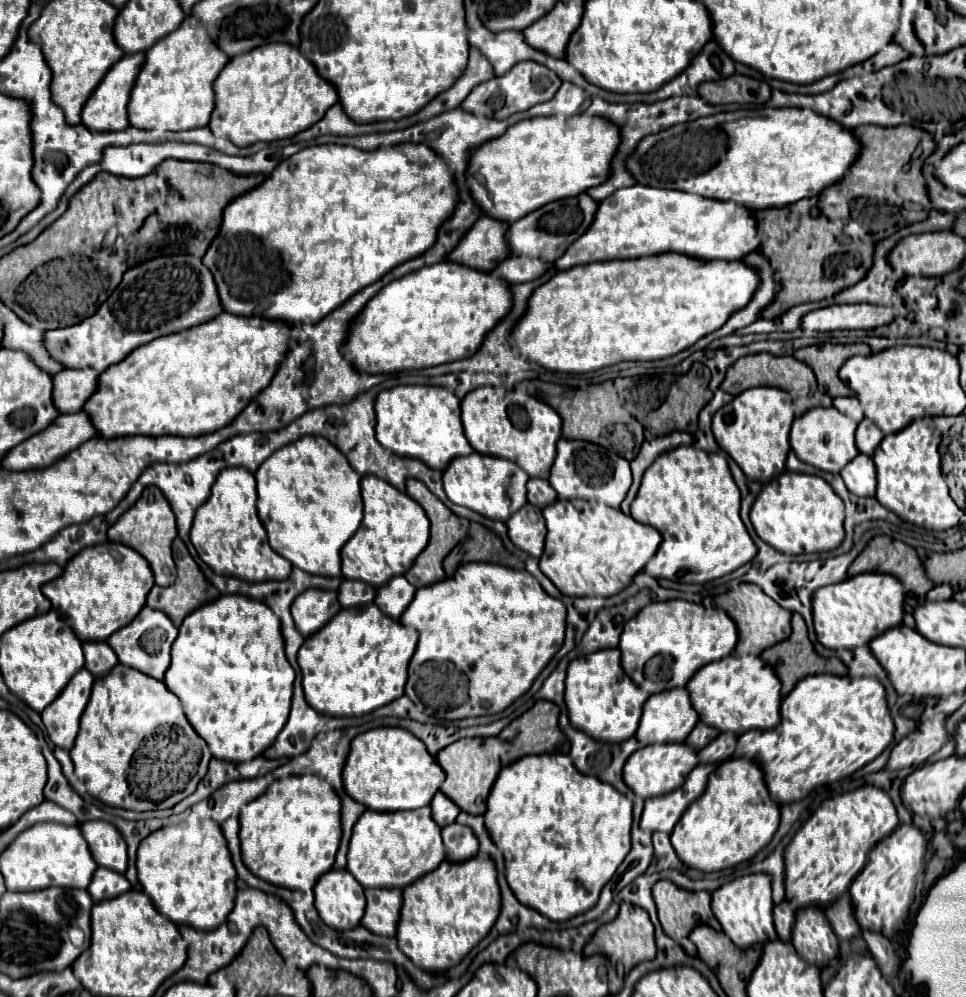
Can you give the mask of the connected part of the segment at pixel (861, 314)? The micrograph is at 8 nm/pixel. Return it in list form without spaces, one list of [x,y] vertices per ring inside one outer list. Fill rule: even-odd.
[[[869,303],[859,305],[831,305],[811,311],[803,317],[801,329],[833,331],[833,329],[873,329],[887,325],[895,319],[891,307],[879,307]]]

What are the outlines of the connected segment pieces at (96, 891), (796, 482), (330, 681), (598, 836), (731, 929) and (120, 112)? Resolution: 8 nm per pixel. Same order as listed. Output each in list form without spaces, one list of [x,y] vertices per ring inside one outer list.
[[[99,867],[93,873],[91,885],[87,887],[87,891],[91,893],[95,903],[99,903],[103,899],[117,897],[117,895],[121,895],[121,893],[125,893],[129,889],[131,889],[131,883],[125,879],[125,875],[121,875],[117,871],[111,871],[107,867]]]
[[[785,471],[777,479],[763,485],[759,497],[751,507],[751,523],[757,535],[777,551],[821,553],[839,547],[845,537],[843,531],[845,505],[841,497],[817,475]]]
[[[375,603],[341,609],[341,613],[337,613],[329,625],[325,625],[325,629],[319,629],[307,637],[297,653],[297,661],[303,673],[305,697],[309,697],[309,705],[313,705],[313,709],[333,717],[357,717],[371,713],[403,695],[407,683],[407,665],[415,653],[415,647],[417,631],[391,617],[385,617],[385,613],[381,613]]]
[[[527,755],[527,757],[521,757],[519,761],[501,769],[501,773],[499,773],[499,777],[497,777],[497,781],[491,789],[489,801],[487,801],[485,825],[489,825],[489,833],[493,833],[493,841],[497,841],[497,847],[503,851],[505,867],[507,867],[507,883],[513,889],[515,897],[523,905],[537,909],[541,915],[549,917],[551,921],[567,921],[567,919],[571,919],[579,913],[589,911],[597,903],[601,889],[605,887],[605,883],[613,877],[617,867],[627,857],[627,853],[631,849],[631,823],[633,823],[633,811],[631,809],[633,809],[633,803],[623,793],[619,793],[615,787],[599,781],[595,775],[579,773],[573,767],[573,761],[571,761],[569,755]]]
[[[753,873],[739,877],[713,893],[711,907],[715,917],[719,919],[723,931],[729,939],[739,947],[751,947],[757,943],[765,943],[775,939],[773,929],[773,899],[771,899],[771,875],[767,873]]]
[[[145,53],[125,55],[121,61],[117,61],[107,71],[103,81],[99,83],[99,87],[93,91],[93,95],[89,97],[89,101],[83,107],[83,125],[89,125],[89,129],[93,129],[93,131],[121,131],[121,129],[129,127],[129,115],[127,115],[129,95],[135,85],[135,79],[143,67],[143,61],[145,61]]]

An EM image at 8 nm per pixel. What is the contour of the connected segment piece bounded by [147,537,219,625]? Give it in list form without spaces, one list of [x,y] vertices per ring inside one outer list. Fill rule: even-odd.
[[[177,537],[173,541],[173,559],[177,563],[177,579],[173,585],[169,587],[153,587],[149,597],[147,597],[147,605],[151,609],[159,609],[159,611],[165,611],[169,615],[169,619],[173,621],[173,625],[181,625],[183,619],[197,607],[213,601],[219,597],[219,591],[205,579],[205,575],[201,573],[201,569],[197,567],[197,563],[193,561],[193,557],[189,555],[185,543]],[[181,563],[181,565],[179,565]]]

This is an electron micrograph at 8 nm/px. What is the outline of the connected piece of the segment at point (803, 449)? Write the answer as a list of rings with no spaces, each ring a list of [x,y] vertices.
[[[815,407],[793,421],[791,449],[801,461],[821,471],[839,473],[849,461],[853,461],[859,455],[859,449],[855,445],[855,429],[857,423],[847,415],[839,413],[835,407]]]

